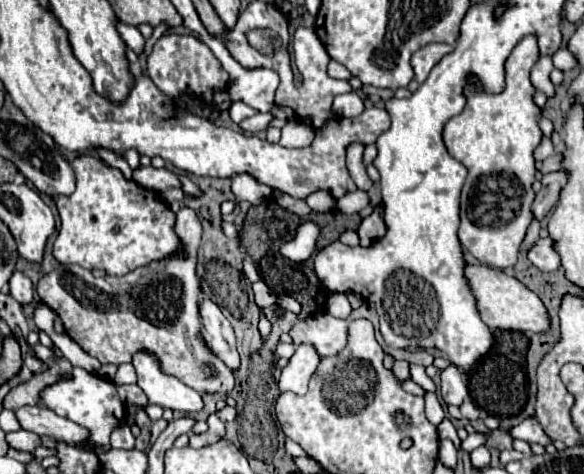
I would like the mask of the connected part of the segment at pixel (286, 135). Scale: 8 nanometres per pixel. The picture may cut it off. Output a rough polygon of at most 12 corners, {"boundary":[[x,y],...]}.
{"boundary":[[304,122],[282,128],[280,146],[304,148],[314,140],[314,128]]}

